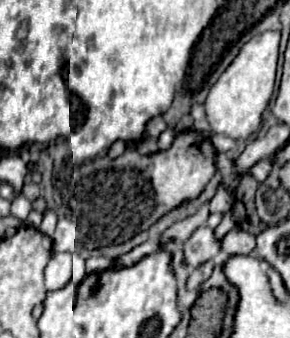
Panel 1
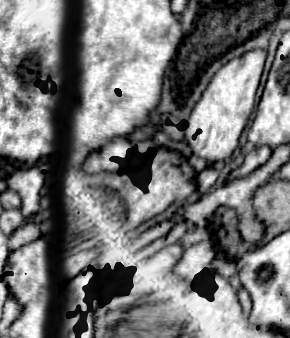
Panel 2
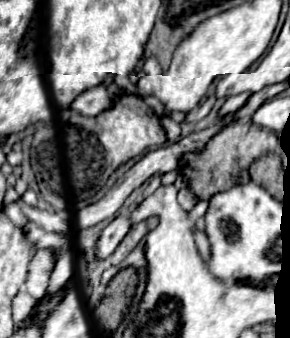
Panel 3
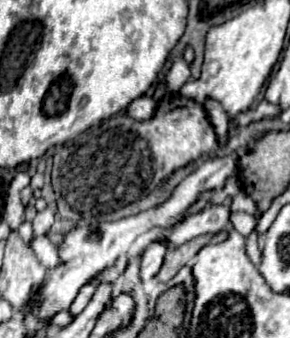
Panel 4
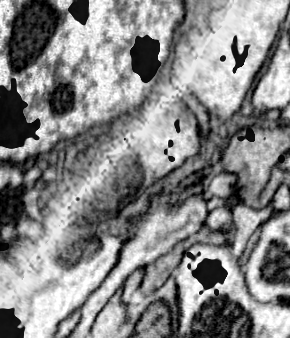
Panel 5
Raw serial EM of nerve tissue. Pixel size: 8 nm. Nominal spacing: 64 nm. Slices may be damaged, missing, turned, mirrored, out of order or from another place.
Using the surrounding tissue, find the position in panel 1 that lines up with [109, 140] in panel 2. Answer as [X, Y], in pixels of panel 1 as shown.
[145, 119]

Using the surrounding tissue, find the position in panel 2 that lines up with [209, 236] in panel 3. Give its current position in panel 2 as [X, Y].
[245, 288]

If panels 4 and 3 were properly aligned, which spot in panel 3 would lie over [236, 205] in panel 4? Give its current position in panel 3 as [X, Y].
[176, 182]

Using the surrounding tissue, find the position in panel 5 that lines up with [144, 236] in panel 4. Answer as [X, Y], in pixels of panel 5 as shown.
[137, 245]

